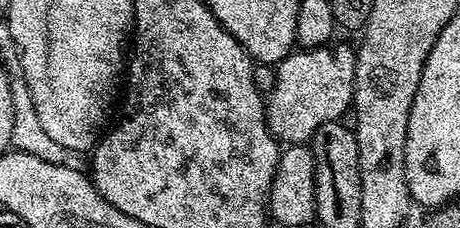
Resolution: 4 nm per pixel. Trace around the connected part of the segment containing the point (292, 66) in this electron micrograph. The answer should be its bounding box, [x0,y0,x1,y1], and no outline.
[265,45,356,145]

